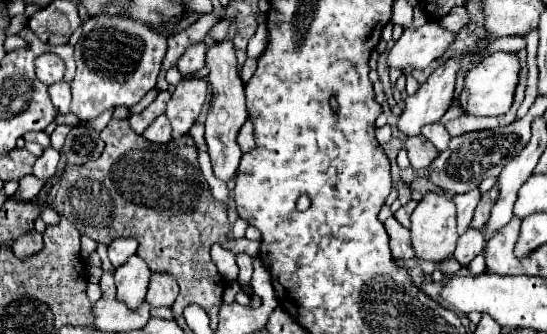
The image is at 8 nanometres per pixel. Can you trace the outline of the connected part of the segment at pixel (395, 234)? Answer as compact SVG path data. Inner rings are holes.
M388 217L384 221L384 227L390 235L390 249L392 249L392 257L394 259L412 259L414 257L414 249L410 245L410 231L404 229L394 217Z

